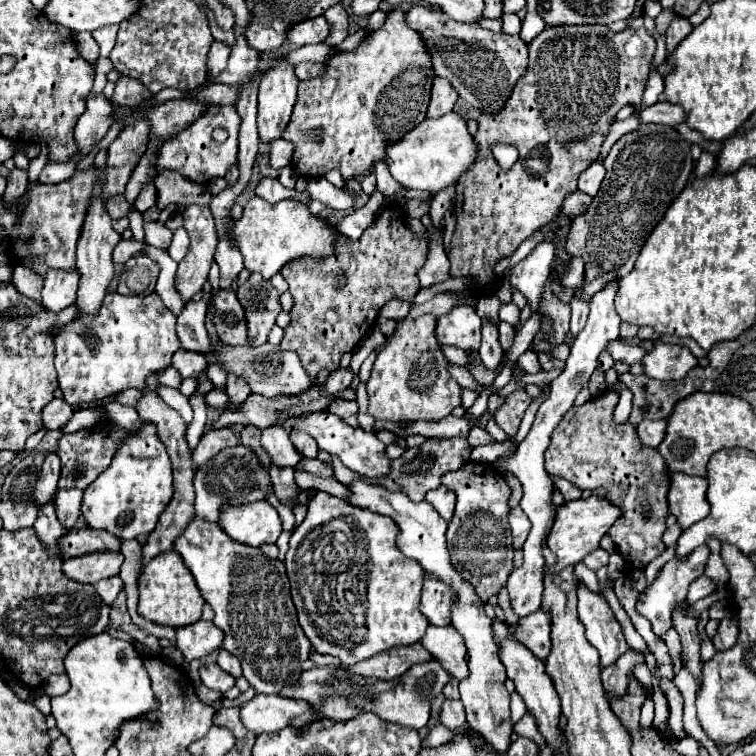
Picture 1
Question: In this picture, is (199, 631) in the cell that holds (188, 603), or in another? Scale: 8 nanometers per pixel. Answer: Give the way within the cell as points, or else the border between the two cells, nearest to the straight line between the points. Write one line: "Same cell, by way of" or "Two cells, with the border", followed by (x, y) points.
Two cells, with the border (175, 629), (182, 626), (189, 626), (190, 624), (194, 624), (194, 622), (201, 620)

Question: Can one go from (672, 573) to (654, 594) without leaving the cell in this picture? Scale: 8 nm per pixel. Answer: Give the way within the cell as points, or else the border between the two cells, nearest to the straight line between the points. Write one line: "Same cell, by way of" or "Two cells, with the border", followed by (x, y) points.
Same cell, by way of (663, 587)

